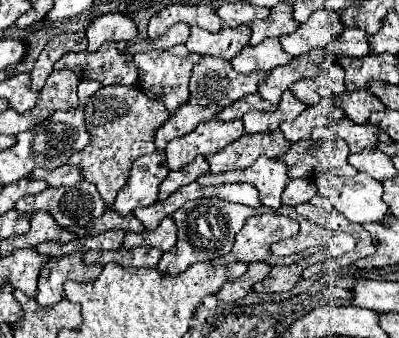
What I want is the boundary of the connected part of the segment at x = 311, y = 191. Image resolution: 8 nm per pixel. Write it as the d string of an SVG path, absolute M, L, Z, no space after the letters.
M291 179L283 191L283 205L299 205L299 203L307 203L317 195L317 187L315 183L311 183L309 179Z

